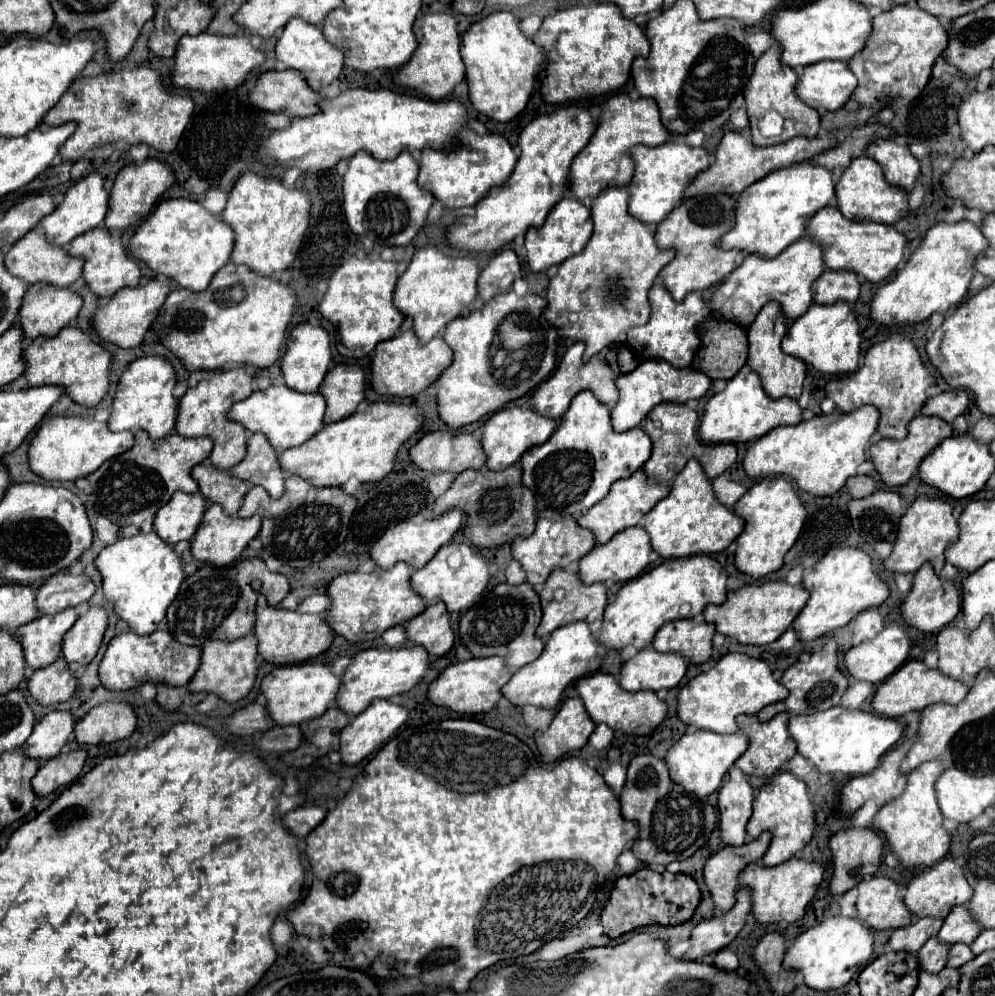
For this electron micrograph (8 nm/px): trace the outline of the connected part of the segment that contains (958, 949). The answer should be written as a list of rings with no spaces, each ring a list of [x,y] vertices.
[[[953,944],[953,950],[949,952],[949,966],[963,966],[963,964],[967,964],[967,962],[971,962],[975,958],[975,954],[971,952],[971,948],[967,946],[967,944]]]

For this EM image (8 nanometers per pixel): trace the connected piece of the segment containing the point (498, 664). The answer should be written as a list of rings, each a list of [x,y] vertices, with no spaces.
[[[491,656],[491,658],[471,658],[465,662],[451,664],[445,668],[439,678],[429,686],[429,700],[437,706],[455,710],[459,714],[485,714],[491,712],[497,702],[501,700],[501,688],[509,682],[513,672],[505,664],[505,658]]]

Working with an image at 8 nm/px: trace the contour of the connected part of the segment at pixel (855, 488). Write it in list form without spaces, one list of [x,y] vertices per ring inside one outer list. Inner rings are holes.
[[[853,476],[847,482],[851,498],[867,498],[877,490],[877,482],[871,476]]]

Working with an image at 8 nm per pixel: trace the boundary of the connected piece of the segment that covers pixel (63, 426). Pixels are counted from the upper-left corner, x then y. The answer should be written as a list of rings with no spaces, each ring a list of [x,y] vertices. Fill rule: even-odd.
[[[55,416],[35,434],[29,448],[29,464],[31,470],[45,480],[77,480],[89,476],[109,458],[127,452],[133,444],[133,432],[111,432],[107,422],[81,416]]]

